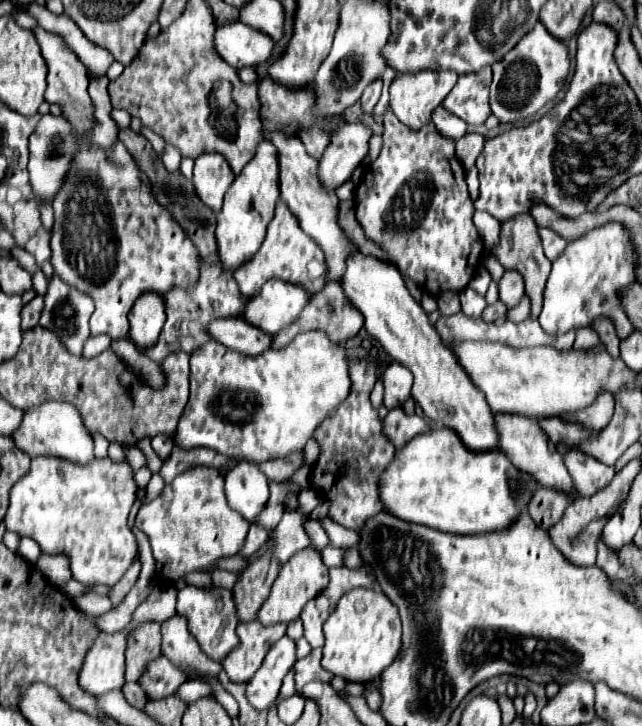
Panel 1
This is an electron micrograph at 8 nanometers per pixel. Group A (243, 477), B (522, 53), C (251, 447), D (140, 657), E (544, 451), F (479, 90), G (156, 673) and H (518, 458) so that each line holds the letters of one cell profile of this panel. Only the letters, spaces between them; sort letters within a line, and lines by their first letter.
A
B
C
D
E H
F
G

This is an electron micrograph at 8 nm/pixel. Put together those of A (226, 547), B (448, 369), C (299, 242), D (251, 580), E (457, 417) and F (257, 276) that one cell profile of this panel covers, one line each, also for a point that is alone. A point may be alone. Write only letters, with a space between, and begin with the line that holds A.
A
B E
C F
D

